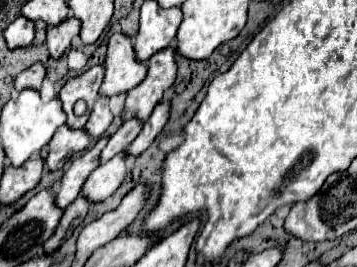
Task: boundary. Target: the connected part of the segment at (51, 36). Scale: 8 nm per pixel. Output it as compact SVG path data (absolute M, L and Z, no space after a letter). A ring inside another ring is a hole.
M67 18L65 22L53 28L47 28L47 48L53 58L61 58L65 50L71 46L71 40L79 34L79 28L81 28L79 22L81 20L77 18Z

